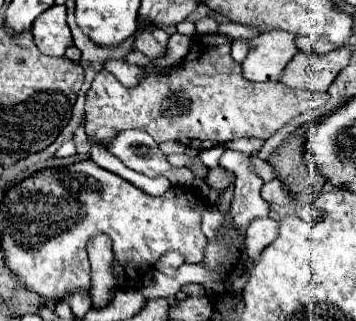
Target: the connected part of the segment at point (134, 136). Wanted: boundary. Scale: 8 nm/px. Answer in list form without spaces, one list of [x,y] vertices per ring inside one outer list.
[[[127,129],[121,131],[107,149],[119,157],[129,169],[143,173],[147,177],[167,177],[171,183],[183,185],[193,183],[193,173],[189,169],[173,167],[165,155],[161,153],[159,145],[141,129]]]

